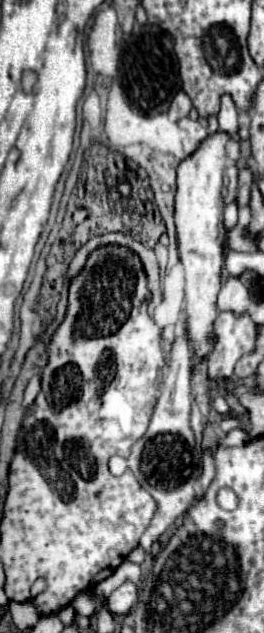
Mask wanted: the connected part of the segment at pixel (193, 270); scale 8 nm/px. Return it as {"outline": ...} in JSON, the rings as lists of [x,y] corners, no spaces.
{"outline":[[[228,132],[208,134],[194,154],[184,158],[178,164],[176,178],[176,204],[174,218],[178,230],[178,252],[180,262],[186,274],[186,330],[194,352],[198,358],[204,358],[212,350],[212,324],[216,320],[216,296],[220,292],[220,266],[224,264],[222,240],[224,230],[224,202],[222,202],[222,176],[226,166],[226,142],[230,140]]]}

